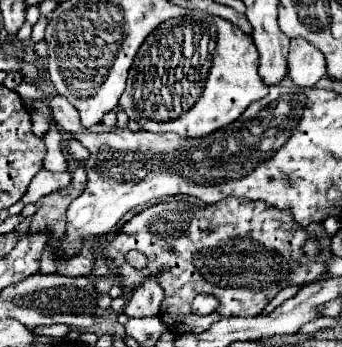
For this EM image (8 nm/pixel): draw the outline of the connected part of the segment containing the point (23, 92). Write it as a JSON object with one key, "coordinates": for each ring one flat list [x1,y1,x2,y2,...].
{"coordinates":[[20,83,18,85,18,95,22,97,22,99,44,99,44,93,36,87,36,85,28,85,28,83]]}

